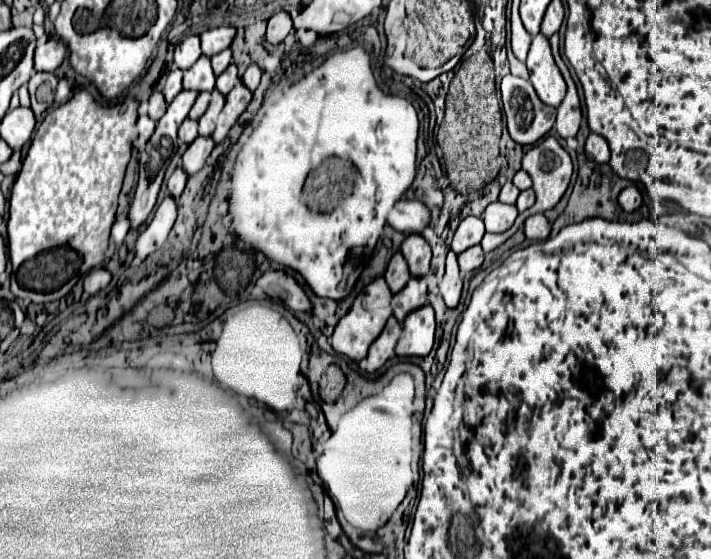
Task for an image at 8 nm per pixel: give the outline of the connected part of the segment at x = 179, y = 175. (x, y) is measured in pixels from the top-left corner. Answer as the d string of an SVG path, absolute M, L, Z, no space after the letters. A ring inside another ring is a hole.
M177 167L175 173L167 181L167 195L173 197L173 199L179 199L181 193L183 193L183 189L185 189L185 181L187 181L185 171L181 167Z

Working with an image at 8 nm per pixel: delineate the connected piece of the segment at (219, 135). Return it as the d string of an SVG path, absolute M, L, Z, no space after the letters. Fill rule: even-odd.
M237 83L237 87L233 87L233 91L227 95L227 103L217 119L217 129L213 133L213 141L217 145L229 135L229 129L237 123L239 115L247 109L249 103L251 103L251 91L243 83Z

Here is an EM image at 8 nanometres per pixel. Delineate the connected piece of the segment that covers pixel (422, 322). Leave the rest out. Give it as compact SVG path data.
M431 305L417 307L403 321L403 335L395 347L399 357L419 355L425 357L433 347L435 337L435 311Z

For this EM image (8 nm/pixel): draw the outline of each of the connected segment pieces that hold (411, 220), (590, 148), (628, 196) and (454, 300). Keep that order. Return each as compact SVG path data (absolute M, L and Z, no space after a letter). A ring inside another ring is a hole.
M401 199L387 217L387 223L403 233L421 233L429 223L429 209L415 199Z
M589 133L587 143L585 143L585 155L597 163L607 163L609 161L609 143L605 137L597 133Z
M629 185L621 191L619 195L619 205L625 209L625 211L635 211L639 205L641 205L643 197L641 197L641 191L635 187L635 185Z
M453 251L447 253L447 269L445 269L445 277L439 285L441 289L441 295L445 299L445 305L447 307L457 307L461 298L461 287L463 287L463 281L461 281L461 275L459 275L459 265L457 265L457 255Z

